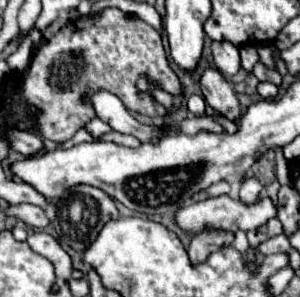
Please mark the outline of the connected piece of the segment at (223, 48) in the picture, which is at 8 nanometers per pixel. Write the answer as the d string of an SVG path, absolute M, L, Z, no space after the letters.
M213 41L211 45L211 51L213 51L213 61L215 61L215 67L225 75L235 75L241 67L241 61L239 61L239 47L235 47L233 43L229 41Z

